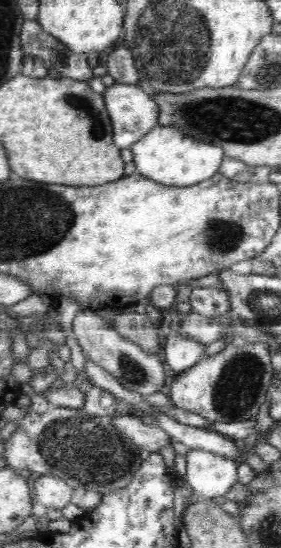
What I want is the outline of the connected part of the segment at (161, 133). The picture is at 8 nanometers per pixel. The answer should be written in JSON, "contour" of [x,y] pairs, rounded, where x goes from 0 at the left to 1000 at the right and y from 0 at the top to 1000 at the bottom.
{"contour":[[[626,228],[541,234],[498,257],[466,265],[463,276],[488,316],[612,339],[698,338],[769,319],[801,285],[794,266],[662,245]]]}

